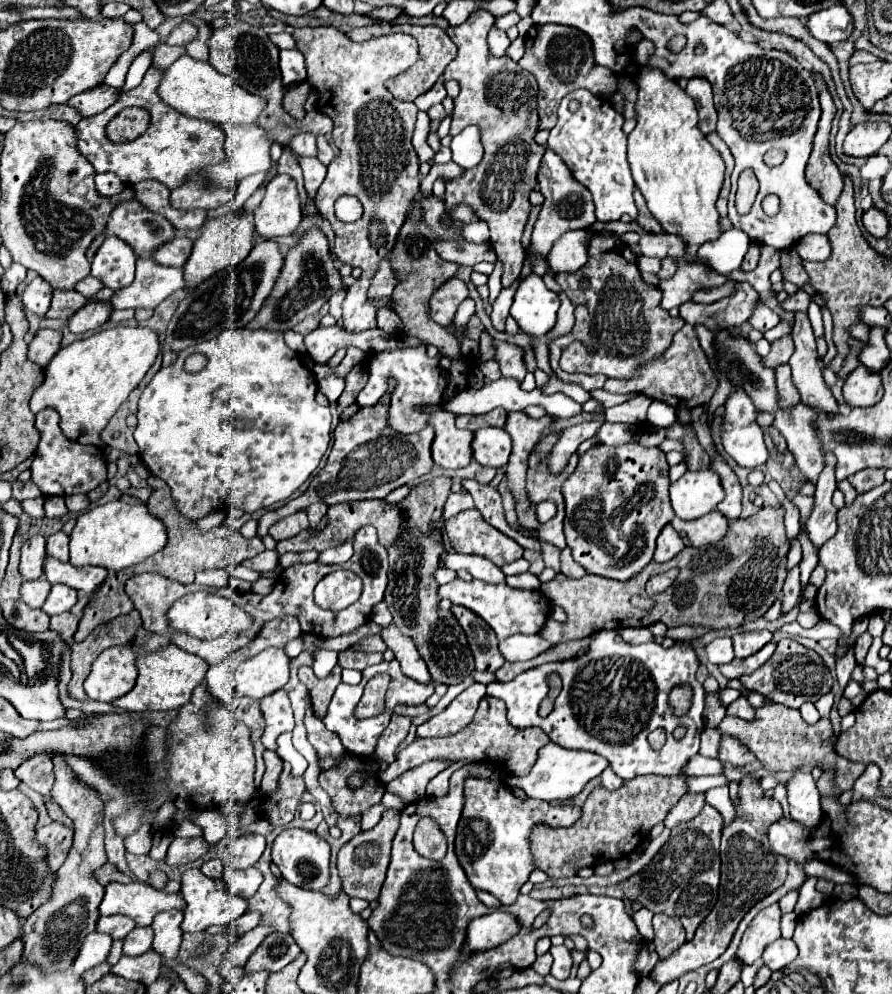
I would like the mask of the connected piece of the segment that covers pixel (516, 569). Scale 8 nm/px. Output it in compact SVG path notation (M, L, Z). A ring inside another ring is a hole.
M519 558L519 560L515 560L515 562L509 562L509 564L503 564L503 566L501 566L503 574L521 574L521 572L525 572L527 568L529 568L529 564L527 564L525 558Z

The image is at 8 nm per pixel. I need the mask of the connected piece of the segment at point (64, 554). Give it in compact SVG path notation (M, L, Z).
M55 532L53 536L47 538L47 554L61 560L61 562L67 562L69 558L69 536L65 532Z

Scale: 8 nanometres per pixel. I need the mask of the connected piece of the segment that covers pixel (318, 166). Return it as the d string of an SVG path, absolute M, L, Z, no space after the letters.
M297 155L297 162L303 170L303 176L305 176L305 190L307 190L307 196L311 202L315 202L315 194L317 194L317 188L321 186L323 178L325 178L325 172L327 172L327 166L323 166L317 158L305 158L305 156Z

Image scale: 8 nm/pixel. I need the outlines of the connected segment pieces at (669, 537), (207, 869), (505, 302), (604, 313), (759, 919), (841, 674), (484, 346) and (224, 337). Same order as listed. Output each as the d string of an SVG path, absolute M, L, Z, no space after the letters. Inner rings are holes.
M667 524L663 528L663 532L659 534L657 538L657 550L655 550L655 556L653 560L655 562L669 562L673 556L677 556L681 550L685 548L681 536L673 530L671 524Z
M213 858L213 860L207 860L203 866L201 866L201 872L213 880L219 880L223 878L223 872L225 872L225 866L219 858Z
M515 282L515 284L513 284L511 288L507 288L507 290L501 290L499 298L497 298L495 304L493 304L491 322L493 322L493 328L499 330L499 332L505 330L505 320L507 320L507 316L509 316L509 308L511 308L511 300L513 300L513 292L517 290L517 284L519 284L519 282Z
M613 234L593 236L589 244L589 264L585 264L585 268L581 268L577 276L553 275L561 290L569 296L569 300L575 306L587 306L593 318L591 338L597 348L597 354L591 354L579 342L569 344L559 362L559 366L565 372L605 374L607 378L629 378L637 370L637 366L661 356L669 348L673 336L685 324L679 318L671 318L667 310L661 310L659 288L643 284L635 254ZM581 278L589 280L587 288L581 288Z
M777 904L761 910L745 930L739 950L735 952L735 960L747 966L747 964L753 964L757 958L761 958L761 952L765 950L765 946L781 936L779 920L781 920L781 912Z
M849 650L843 658L837 660L837 678L839 678L839 686L845 688L845 684L851 680L851 672L857 666L857 662L853 660L853 650Z
M483 331L479 338L479 359L484 362L495 357L495 347L493 338L487 333L487 331Z
M247 328L225 330L213 340L189 346L183 352L179 352L179 358L171 366L161 368L153 376L153 380L147 384L147 388L143 390L143 394L139 398L139 412L137 412L139 424L135 428L135 442L139 446L139 456L153 476L167 482L177 512L181 512L191 522L197 522L203 516L211 514L213 510L227 508L227 506L239 508L243 512L257 512L261 508L271 508L273 504L287 500L313 474L313 470L319 466L323 454L327 452L327 446L331 440L331 436L329 436L331 434L331 412L329 412L329 408L323 408L315 402L315 392L317 392L317 380L303 366L299 356L285 344L285 340L279 332L263 332L263 330L247 330ZM197 352L207 356L207 366L201 372L191 374L183 368L183 362L187 356L197 354Z

